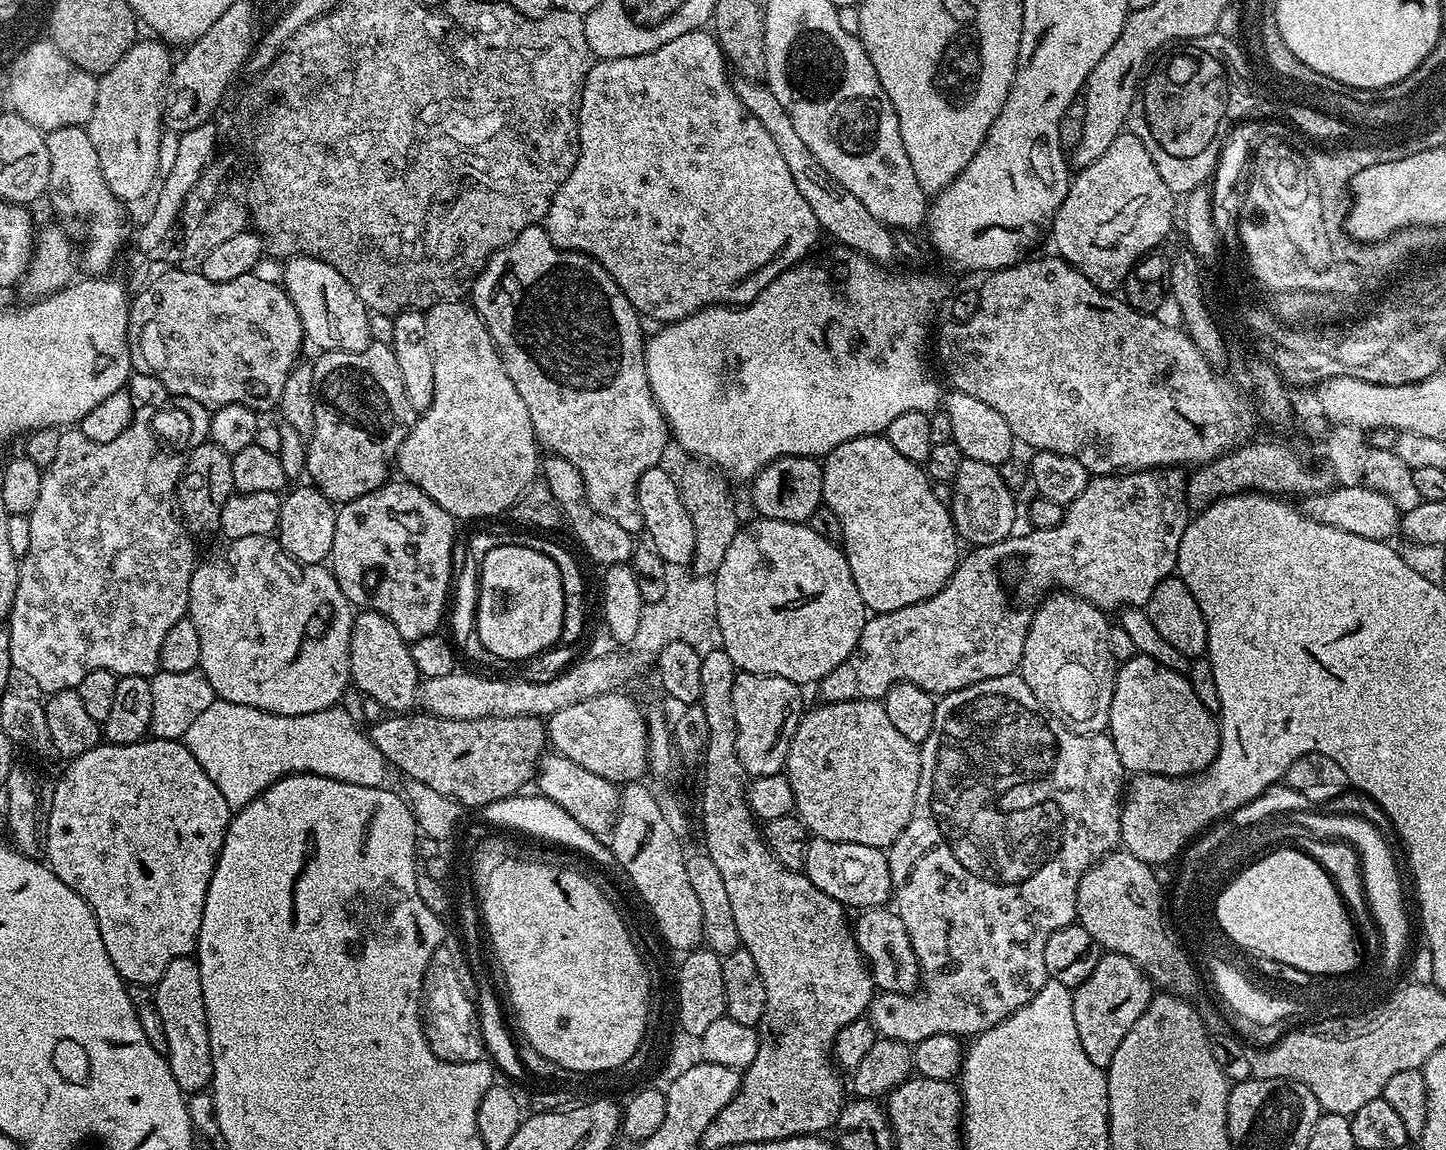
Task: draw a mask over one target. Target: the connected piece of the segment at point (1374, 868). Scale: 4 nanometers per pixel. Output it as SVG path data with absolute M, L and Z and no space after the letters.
M1323 812L1316 815L1318 815L1316 820L1309 819L1307 821L1313 834L1321 838L1345 842L1355 850L1361 865L1365 893L1370 896L1372 904L1375 905L1375 911L1386 930L1387 941L1394 946L1395 950L1401 950L1402 945L1406 944L1406 940L1411 935L1411 921L1404 906L1404 896L1400 882L1401 873L1394 864L1388 845L1384 842L1379 830L1372 823L1368 823L1359 816L1326 814Z

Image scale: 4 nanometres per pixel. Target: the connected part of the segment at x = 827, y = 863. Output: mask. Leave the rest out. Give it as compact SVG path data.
M819 838L809 839L804 850L804 875L822 890L822 894L830 894L840 904L849 909L863 910L865 908L878 908L889 903L892 896L892 879L890 878L890 866L885 849L874 846L862 846L854 842L830 842Z

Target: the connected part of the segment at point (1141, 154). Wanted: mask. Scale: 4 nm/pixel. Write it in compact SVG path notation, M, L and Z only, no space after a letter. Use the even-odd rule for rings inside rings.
M1131 130L1121 132L1118 138L1114 138L1114 142L1110 142L1106 154L1102 154L1102 158L1098 158L1098 162L1094 162L1090 166L1079 169L1071 177L1068 193L1062 202L1062 206L1056 212L1056 217L1052 219L1050 229L1050 237L1056 243L1055 251L1060 259L1065 260L1067 264L1074 265L1086 278L1090 278L1090 282L1094 282L1094 286L1098 286L1102 291L1112 294L1123 285L1124 280L1130 274L1130 270L1135 268L1140 257L1148 255L1164 240L1164 235L1172 228L1172 200L1174 194L1166 186L1166 182L1162 182L1162 174L1158 174L1158 166L1154 166L1154 158L1150 158L1150 150L1146 150L1144 143L1134 135Z

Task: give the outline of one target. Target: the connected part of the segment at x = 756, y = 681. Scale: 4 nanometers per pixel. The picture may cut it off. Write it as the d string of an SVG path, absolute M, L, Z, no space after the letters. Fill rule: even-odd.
M737 671L732 701L736 723L736 753L749 777L773 776L784 772L790 742L805 711L801 685L781 676Z

